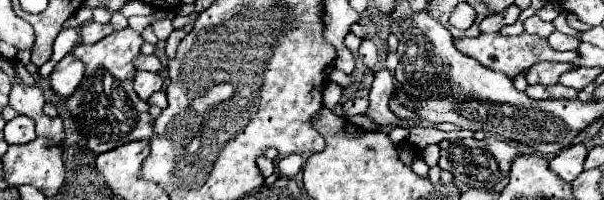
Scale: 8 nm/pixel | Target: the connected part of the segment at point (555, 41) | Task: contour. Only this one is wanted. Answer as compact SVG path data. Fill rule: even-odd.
M557 30L550 34L547 40L550 43L550 47L556 49L556 51L570 51L570 49L576 49L580 45L580 41L577 38L568 36Z

